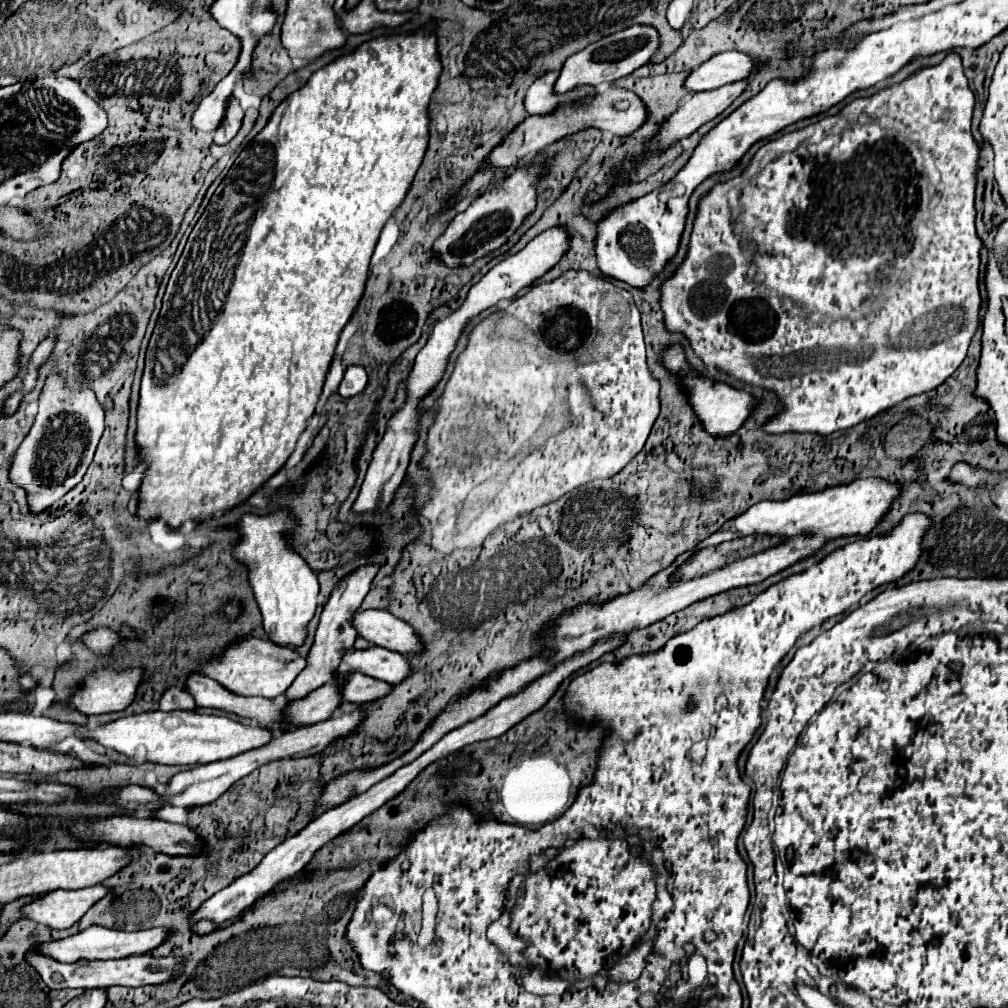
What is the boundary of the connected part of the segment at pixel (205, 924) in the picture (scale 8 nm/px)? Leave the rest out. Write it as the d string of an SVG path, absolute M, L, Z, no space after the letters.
M198 920L198 922L194 922L194 924L190 926L190 930L192 930L194 934L198 934L198 936L212 934L212 932L216 932L216 930L220 930L220 928L224 928L224 924L216 924L216 922L212 922L212 920Z

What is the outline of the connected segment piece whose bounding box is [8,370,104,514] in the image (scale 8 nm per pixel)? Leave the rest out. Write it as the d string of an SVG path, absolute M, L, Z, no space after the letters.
M58 370L48 374L38 402L38 416L16 454L12 454L8 468L12 482L26 490L32 514L50 508L84 478L104 432L104 410L96 400L96 394L92 394L90 388L68 388Z

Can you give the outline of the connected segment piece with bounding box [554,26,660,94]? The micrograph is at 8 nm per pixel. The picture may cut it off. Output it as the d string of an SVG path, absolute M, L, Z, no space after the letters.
M632 26L628 30L610 34L608 38L600 38L564 62L554 90L556 94L564 94L576 86L600 86L624 78L648 62L648 58L658 50L658 42L658 32L652 26Z

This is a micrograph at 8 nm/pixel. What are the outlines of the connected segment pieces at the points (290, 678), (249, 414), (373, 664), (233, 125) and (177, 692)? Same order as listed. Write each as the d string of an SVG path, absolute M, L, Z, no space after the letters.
M254 636L242 640L240 644L230 646L222 656L208 658L202 666L202 672L216 682L220 682L226 690L240 694L240 696L264 696L274 700L276 696L282 696L288 686L296 680L296 676L304 670L306 658L298 658L294 650L274 646L272 642L258 640Z
M426 28L424 32L418 32L418 34L412 34L412 36L382 36L382 38L376 38L372 42L366 42L362 44L354 54L348 54L348 56L342 56L342 58L336 58L334 62L330 62L328 66L324 66L322 70L314 72L312 78L308 80L308 84L300 90L296 90L294 94L290 94L278 108L276 112L272 114L270 122L266 124L266 128L254 138L254 142L250 142L250 146L240 152L240 156L236 158L234 166L228 170L226 178L222 180L218 192L212 196L210 200L210 206L208 206L208 212L202 220L202 224L196 224L194 230L190 232L190 238L184 246L184 252L176 264L176 268L172 270L172 276L170 276L170 282L166 286L166 294L164 294L164 304L162 304L162 312L158 316L158 322L154 326L154 332L152 332L152 338L150 338L150 344L148 344L148 350L146 350L146 366L144 366L144 374L142 374L142 386L140 386L140 400L138 400L138 422L136 422L136 448L138 448L138 462L144 462L146 468L144 468L144 478L138 486L138 504L136 504L136 516L138 518L144 518L146 522L156 522L156 520L162 520L166 522L170 528L182 528L182 524L186 520L192 520L192 522L202 522L202 520L208 520L212 518L218 510L220 512L226 512L226 510L232 510L236 508L238 504L244 504L268 478L272 478L284 464L286 460L292 456L294 448L296 448L296 442L300 438L300 434L306 430L308 426L308 420L310 416L314 414L316 410L316 404L318 404L318 398L320 398L320 392L322 392L322 386L324 386L324 380L326 380L326 374L328 374L328 368L330 368L330 362L334 358L334 350L336 350L336 344L338 344L338 336L342 332L342 328L346 326L346 322L350 320L352 312L356 310L362 294L364 294L364 284L366 284L366 278L368 278L368 268L370 268L370 258L372 258L372 252L374 252L374 246L376 246L376 240L386 224L386 220L392 216L392 212L398 208L398 204L404 200L406 196L406 190L410 188L412 180L414 180L414 174L424 158L424 152L426 152L426 146L428 146L428 102L430 102L430 96L432 92L436 90L436 84L438 84L438 76L440 76L440 60L438 60L438 54L436 54L436 36L432 32L432 28Z
M372 646L368 650L348 650L342 662L350 664L352 670L362 670L388 684L400 684L410 676L410 662L402 654L380 646Z
M230 98L226 118L224 118L222 126L214 132L214 142L216 144L228 144L238 134L238 130L242 126L242 118L244 118L244 110L240 108L236 98Z
M170 688L160 700L160 708L166 712L170 712L170 710L196 710L196 702L188 692L184 692L180 688Z

